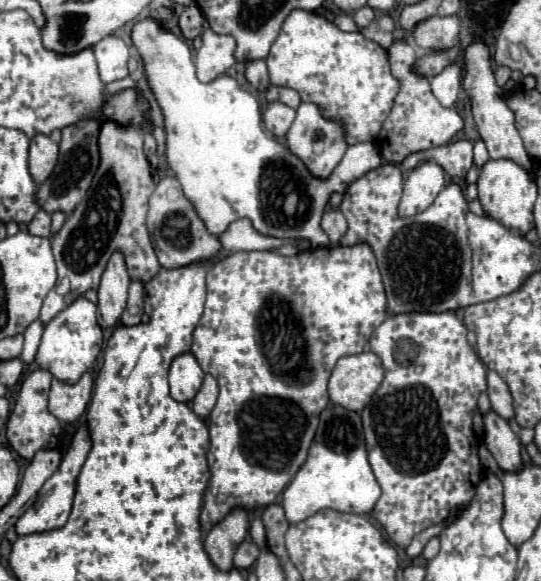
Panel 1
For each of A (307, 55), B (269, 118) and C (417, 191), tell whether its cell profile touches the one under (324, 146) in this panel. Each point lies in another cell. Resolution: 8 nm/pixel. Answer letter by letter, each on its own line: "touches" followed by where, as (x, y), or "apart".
A: touches (329, 117)
B: touches (291, 124)
C: apart

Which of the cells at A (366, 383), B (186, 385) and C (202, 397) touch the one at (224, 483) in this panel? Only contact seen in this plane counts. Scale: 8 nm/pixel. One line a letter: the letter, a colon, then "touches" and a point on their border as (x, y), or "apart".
A: touches (334, 367)
B: touches (197, 361)
C: touches (218, 392)

